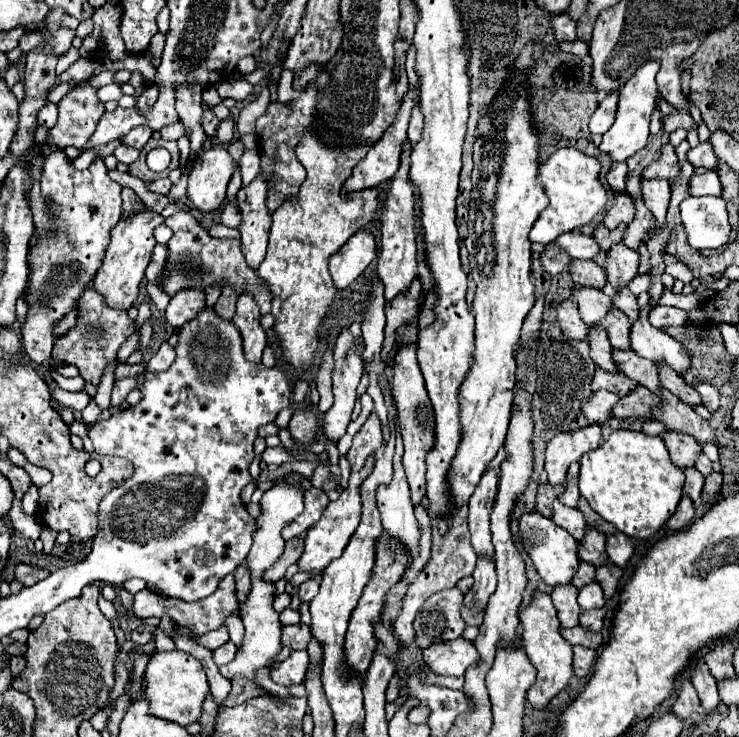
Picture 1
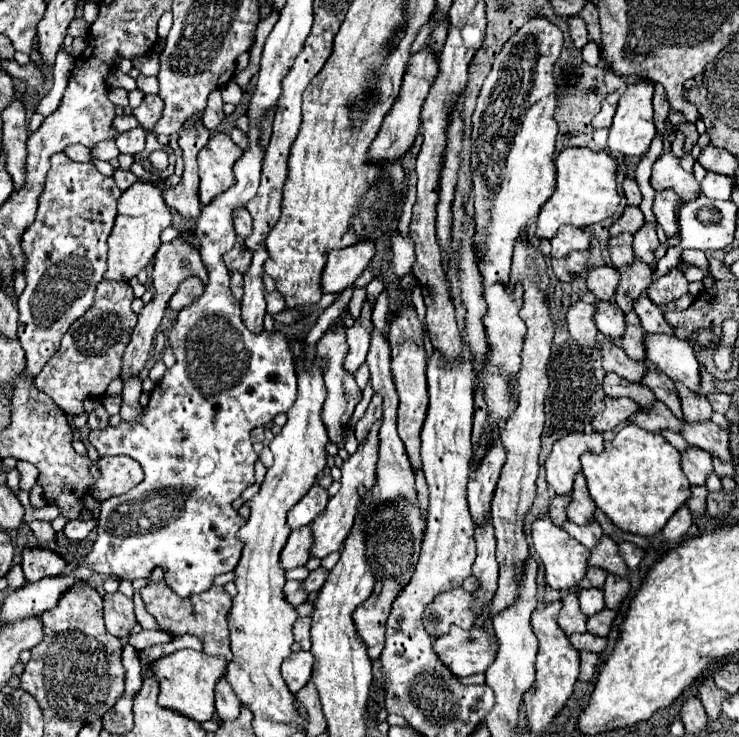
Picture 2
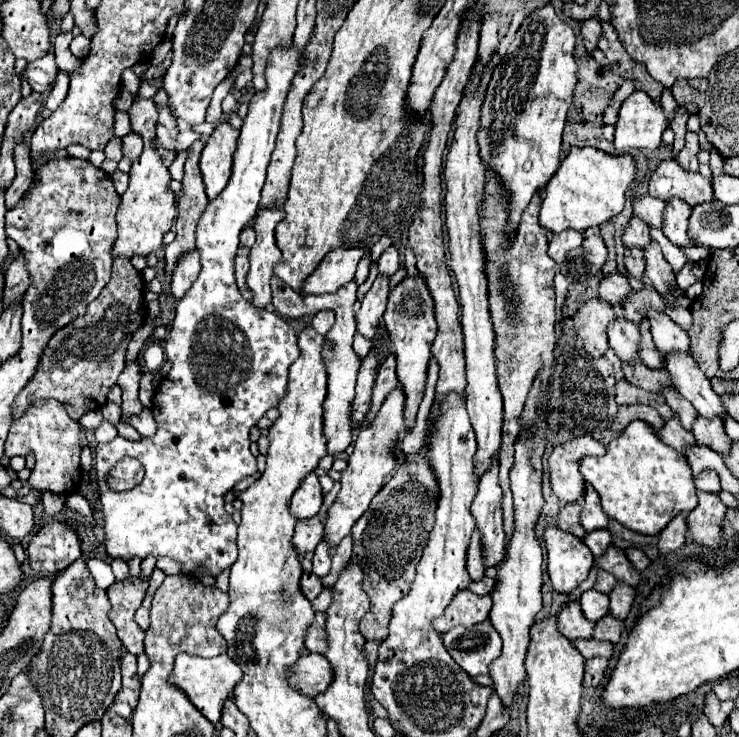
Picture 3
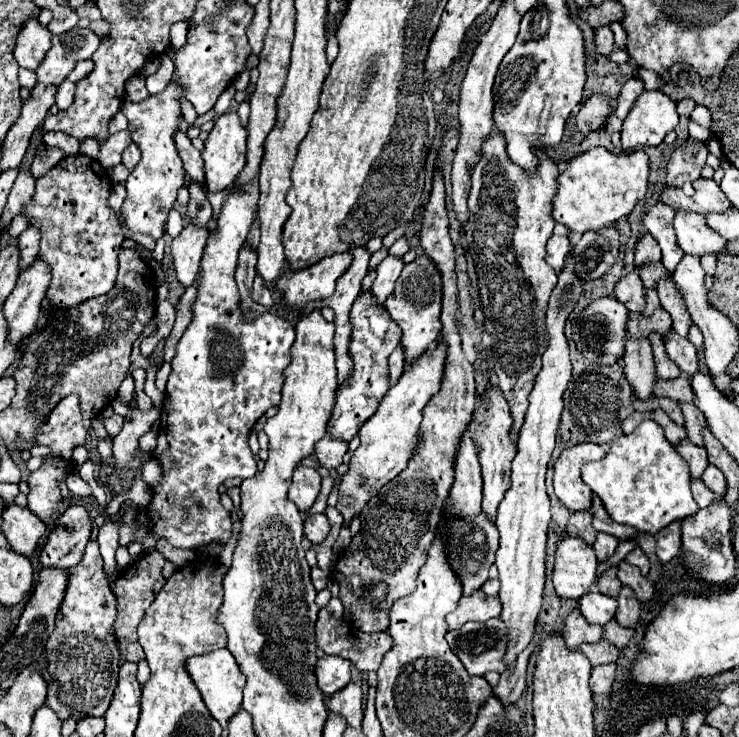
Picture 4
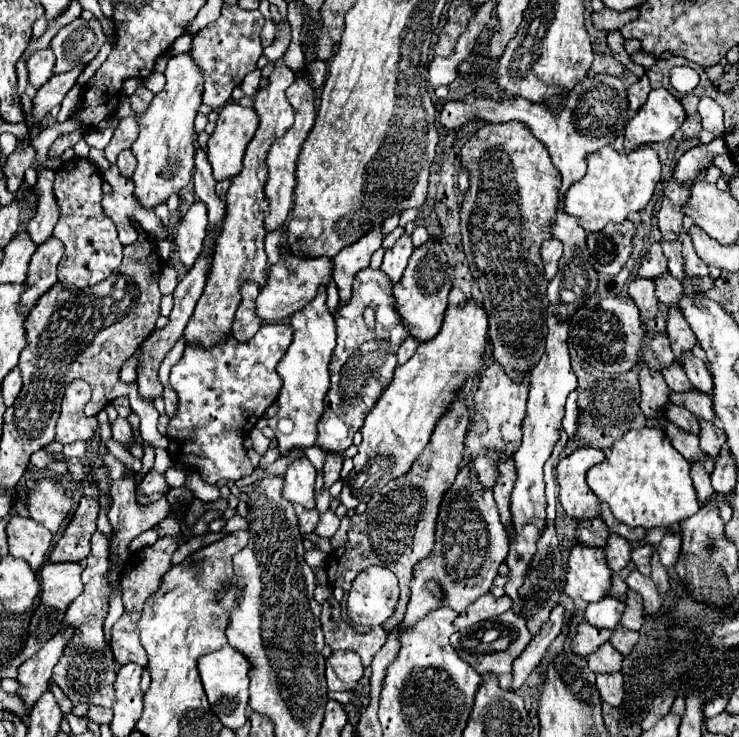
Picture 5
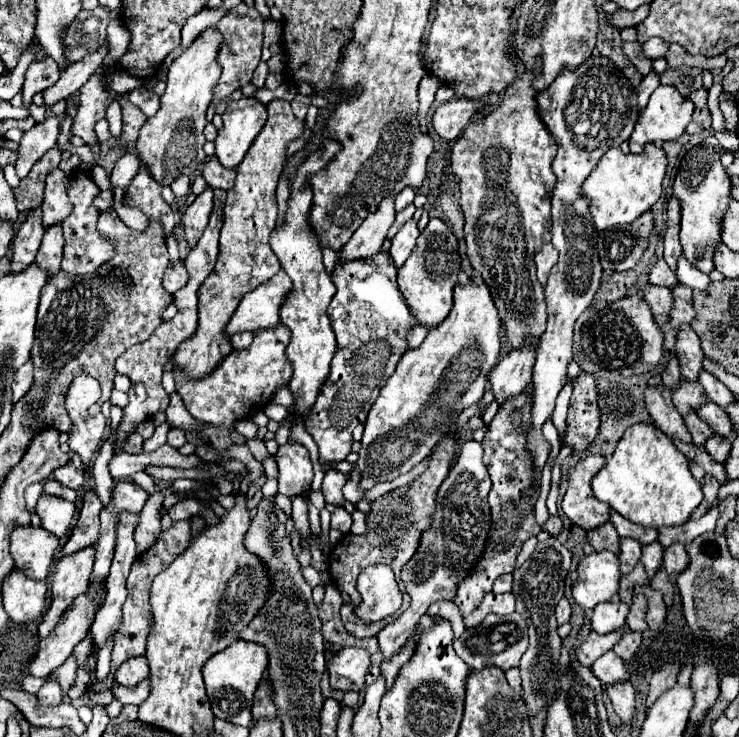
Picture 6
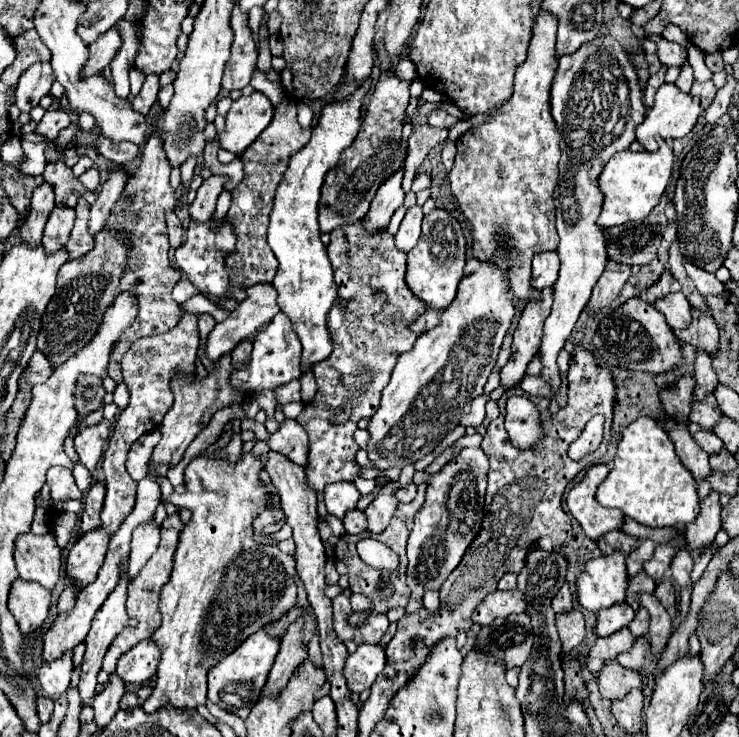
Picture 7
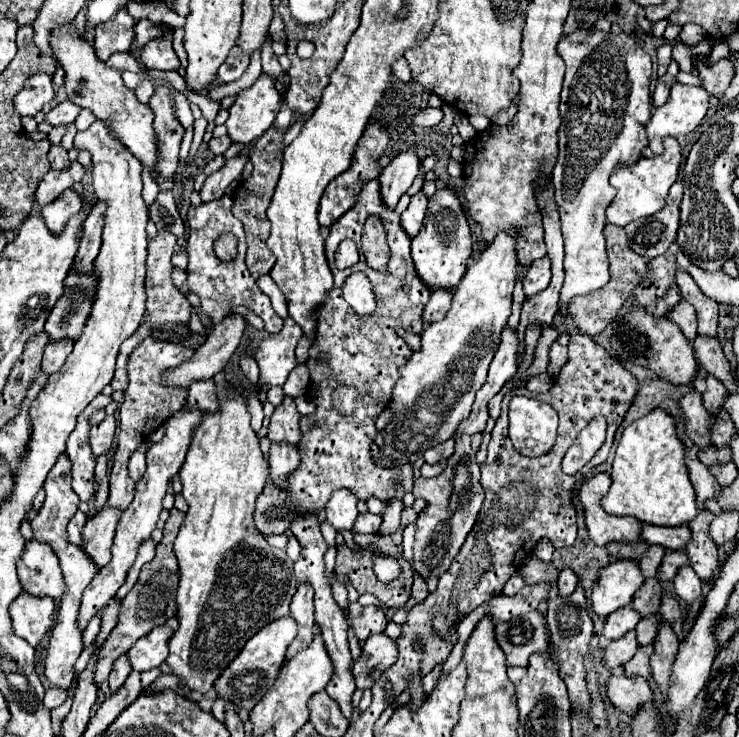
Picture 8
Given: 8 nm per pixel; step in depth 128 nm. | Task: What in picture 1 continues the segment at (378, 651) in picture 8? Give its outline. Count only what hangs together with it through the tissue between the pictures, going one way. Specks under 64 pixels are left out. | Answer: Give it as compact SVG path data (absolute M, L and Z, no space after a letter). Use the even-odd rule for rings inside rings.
M298 650L292 652L284 662L276 664L270 668L270 678L276 684L282 686L292 686L292 684L300 684L304 680L306 668L308 668L308 652L306 650Z

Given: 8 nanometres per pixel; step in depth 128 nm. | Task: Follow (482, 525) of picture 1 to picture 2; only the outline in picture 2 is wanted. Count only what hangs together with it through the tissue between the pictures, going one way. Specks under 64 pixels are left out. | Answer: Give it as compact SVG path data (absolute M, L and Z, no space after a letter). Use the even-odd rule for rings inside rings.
M494 438L492 448L480 460L474 476L468 482L468 504L470 504L472 520L476 524L484 524L490 516L490 502L504 460L506 460L506 452L502 448L502 442L500 438Z

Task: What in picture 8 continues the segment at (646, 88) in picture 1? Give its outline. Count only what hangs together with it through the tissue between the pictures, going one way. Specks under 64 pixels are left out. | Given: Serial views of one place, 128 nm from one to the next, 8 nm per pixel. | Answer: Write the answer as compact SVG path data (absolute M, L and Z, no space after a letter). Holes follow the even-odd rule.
M672 84L670 96L664 106L656 108L646 124L648 146L654 154L662 154L662 138L664 136L686 136L694 132L706 110L710 96L700 86Z

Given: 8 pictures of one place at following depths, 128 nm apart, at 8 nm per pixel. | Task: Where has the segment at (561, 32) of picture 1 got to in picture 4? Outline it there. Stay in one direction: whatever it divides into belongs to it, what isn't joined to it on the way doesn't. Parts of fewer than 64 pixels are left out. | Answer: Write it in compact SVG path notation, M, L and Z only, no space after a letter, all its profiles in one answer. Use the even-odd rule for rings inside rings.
M608 26L604 28L596 28L596 38L594 38L594 44L596 44L596 52L606 56L614 50L614 36L612 36L612 30Z

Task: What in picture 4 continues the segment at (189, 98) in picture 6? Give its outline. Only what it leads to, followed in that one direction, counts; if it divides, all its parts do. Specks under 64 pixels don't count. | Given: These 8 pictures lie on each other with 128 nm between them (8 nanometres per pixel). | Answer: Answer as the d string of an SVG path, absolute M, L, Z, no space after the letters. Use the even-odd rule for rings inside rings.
M174 80L168 84L168 88L156 96L148 96L142 102L130 102L124 100L122 112L128 118L128 132L130 138L140 146L142 160L136 164L136 168L130 172L126 180L126 200L122 204L122 220L128 230L148 234L154 240L160 240L166 230L168 212L172 210L176 202L176 194L180 186L184 186L184 166L174 146L174 132L178 128L178 116L180 116L180 102L178 98L184 96L182 86Z

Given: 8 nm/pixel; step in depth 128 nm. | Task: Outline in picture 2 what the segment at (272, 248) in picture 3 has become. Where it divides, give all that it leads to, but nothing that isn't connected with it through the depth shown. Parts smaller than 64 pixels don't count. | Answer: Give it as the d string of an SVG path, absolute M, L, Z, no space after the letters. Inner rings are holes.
M262 246L254 250L252 266L244 276L244 296L242 296L242 320L250 332L262 332L262 320L266 314L264 302L264 284L260 276L264 274L262 266L268 258L268 250Z

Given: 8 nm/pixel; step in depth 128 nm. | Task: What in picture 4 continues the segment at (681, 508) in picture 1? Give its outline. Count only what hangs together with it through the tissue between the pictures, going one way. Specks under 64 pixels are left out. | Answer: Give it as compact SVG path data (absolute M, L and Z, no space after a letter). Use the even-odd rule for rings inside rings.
M672 522L668 524L668 528L662 528L658 534L656 534L656 554L662 562L668 562L672 560L678 550L680 550L680 522Z

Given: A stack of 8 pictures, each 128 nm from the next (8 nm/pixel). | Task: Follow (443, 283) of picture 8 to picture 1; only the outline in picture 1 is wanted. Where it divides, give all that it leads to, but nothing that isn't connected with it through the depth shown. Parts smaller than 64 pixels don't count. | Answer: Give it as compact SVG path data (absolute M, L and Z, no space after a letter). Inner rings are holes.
M402 346L402 350L396 354L394 360L394 378L392 378L392 396L396 402L398 410L398 426L400 426L400 436L404 444L404 456L402 464L406 470L406 478L410 484L410 496L412 504L418 506L424 498L424 488L426 488L426 456L432 452L434 444L434 416L432 416L432 402L428 400L428 394L424 392L424 378L418 368L416 360L416 348L412 346Z

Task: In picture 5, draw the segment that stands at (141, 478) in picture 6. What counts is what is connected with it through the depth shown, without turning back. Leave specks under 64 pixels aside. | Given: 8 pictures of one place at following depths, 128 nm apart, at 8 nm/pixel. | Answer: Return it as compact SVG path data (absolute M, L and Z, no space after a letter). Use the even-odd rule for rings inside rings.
M110 452L104 454L104 458L102 458L102 466L108 470L108 474L110 474L112 480L120 480L122 474L124 474L124 472L122 472L122 470L124 470L124 464L118 462Z

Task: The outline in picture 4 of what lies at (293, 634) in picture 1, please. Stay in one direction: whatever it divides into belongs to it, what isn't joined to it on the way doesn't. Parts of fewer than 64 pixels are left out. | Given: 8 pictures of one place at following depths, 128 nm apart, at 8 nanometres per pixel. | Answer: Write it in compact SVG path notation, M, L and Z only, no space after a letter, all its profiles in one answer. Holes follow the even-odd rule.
M332 598L324 608L320 608L318 620L316 620L316 642L318 642L318 648L324 650L324 654L342 656L342 658L350 660L360 672L378 670L384 652L388 652L388 648L392 646L392 640L386 632L364 634L356 626L346 624L342 620L342 602L340 602L340 598Z

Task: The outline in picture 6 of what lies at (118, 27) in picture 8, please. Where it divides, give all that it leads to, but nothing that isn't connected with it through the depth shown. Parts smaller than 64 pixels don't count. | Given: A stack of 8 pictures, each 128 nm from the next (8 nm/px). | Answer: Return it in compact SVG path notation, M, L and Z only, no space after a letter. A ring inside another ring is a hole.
M100 46L94 54L88 54L84 60L80 60L78 64L72 64L70 68L66 68L62 74L60 74L60 80L42 92L44 96L44 106L46 108L52 108L56 102L60 100L66 100L70 94L78 92L86 82L88 78L94 74L96 68L102 66L102 60L108 52L108 46Z

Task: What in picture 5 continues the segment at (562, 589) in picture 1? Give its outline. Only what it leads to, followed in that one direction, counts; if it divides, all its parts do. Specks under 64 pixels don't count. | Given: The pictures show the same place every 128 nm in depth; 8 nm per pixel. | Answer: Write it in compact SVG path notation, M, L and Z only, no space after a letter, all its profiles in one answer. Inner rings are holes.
M582 622L582 624L576 628L576 636L574 636L574 640L570 642L570 648L572 648L574 654L586 658L590 652L598 650L600 644L608 642L610 636L612 636L612 630L600 630L600 628L590 626L588 622Z

